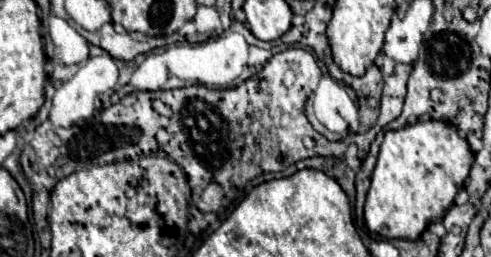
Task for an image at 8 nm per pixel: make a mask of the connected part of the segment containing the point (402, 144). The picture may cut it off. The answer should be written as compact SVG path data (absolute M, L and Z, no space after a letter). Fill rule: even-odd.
M426 120L404 126L400 130L388 130L384 142L380 146L378 162L372 172L372 184L366 194L364 204L364 222L370 232L376 232L384 238L404 238L404 240L418 240L420 234L428 228L428 224L442 220L444 212L452 206L454 196L464 186L468 178L470 166L474 162L474 154L468 142L458 134L458 130L440 120Z

